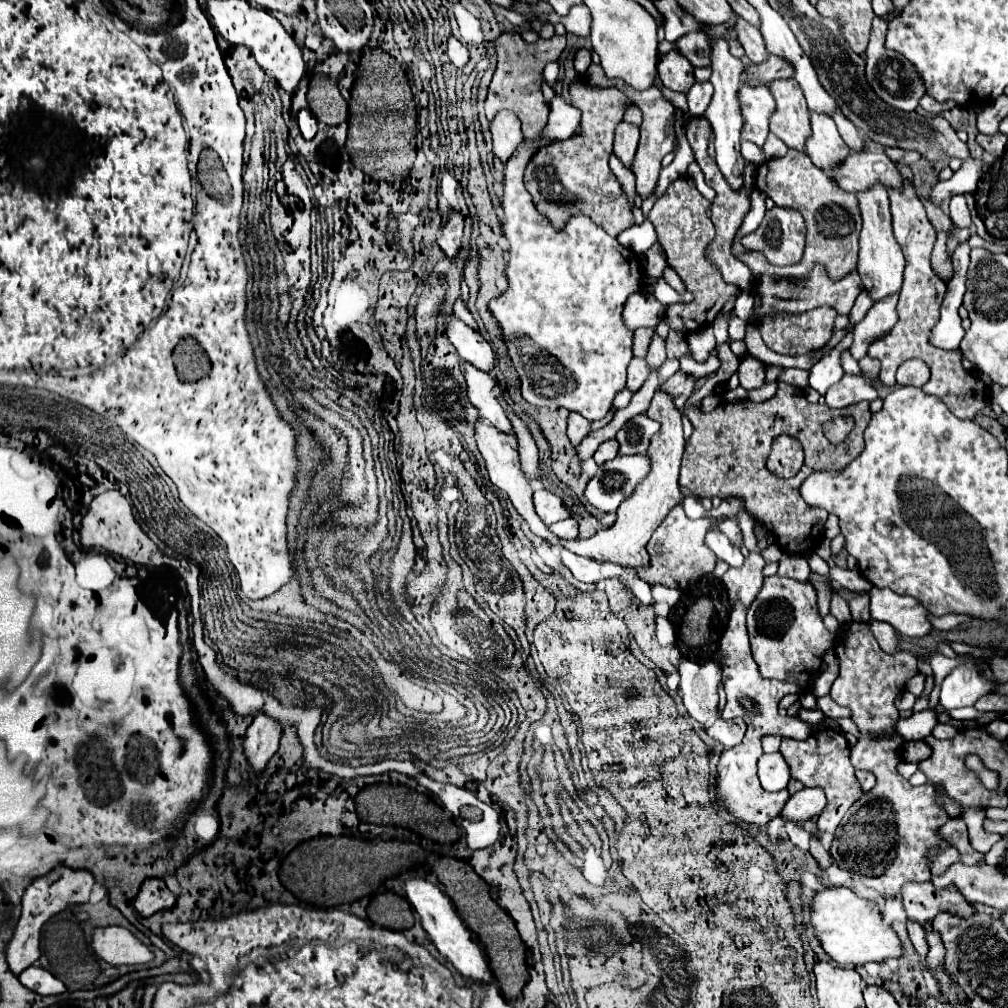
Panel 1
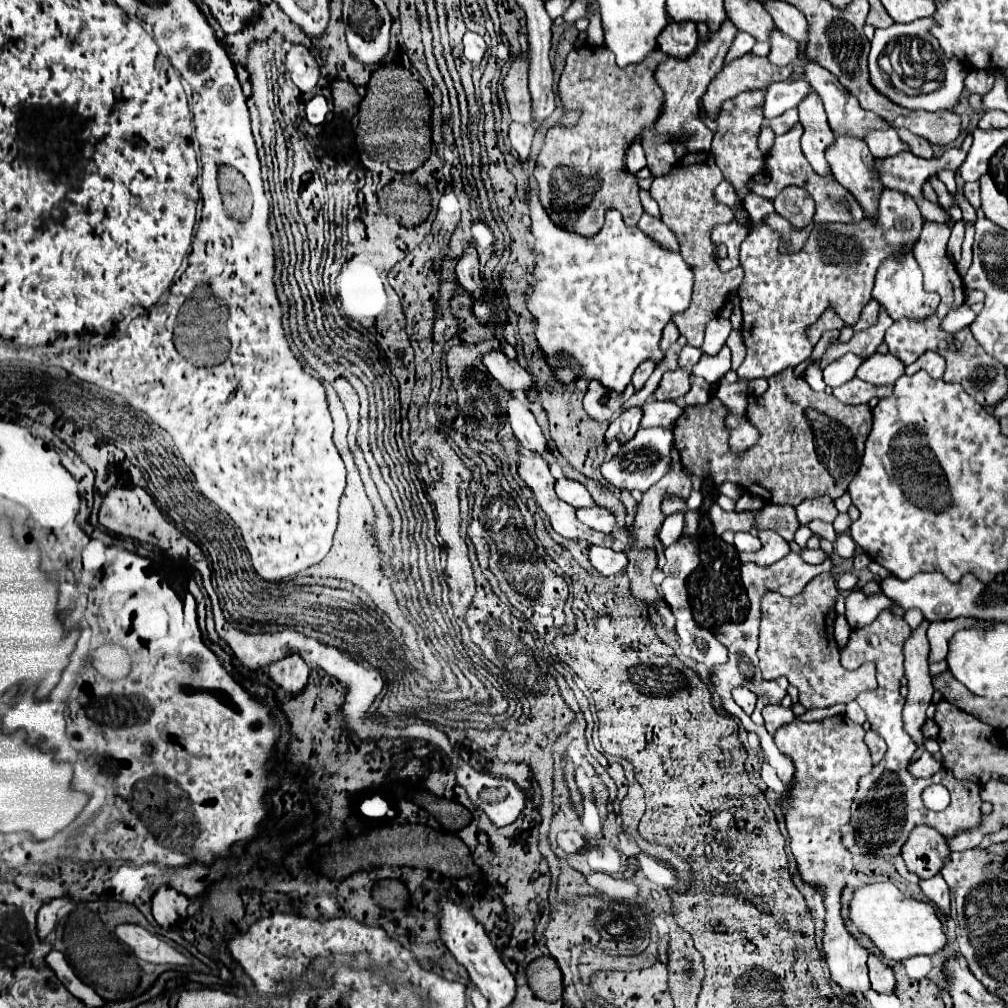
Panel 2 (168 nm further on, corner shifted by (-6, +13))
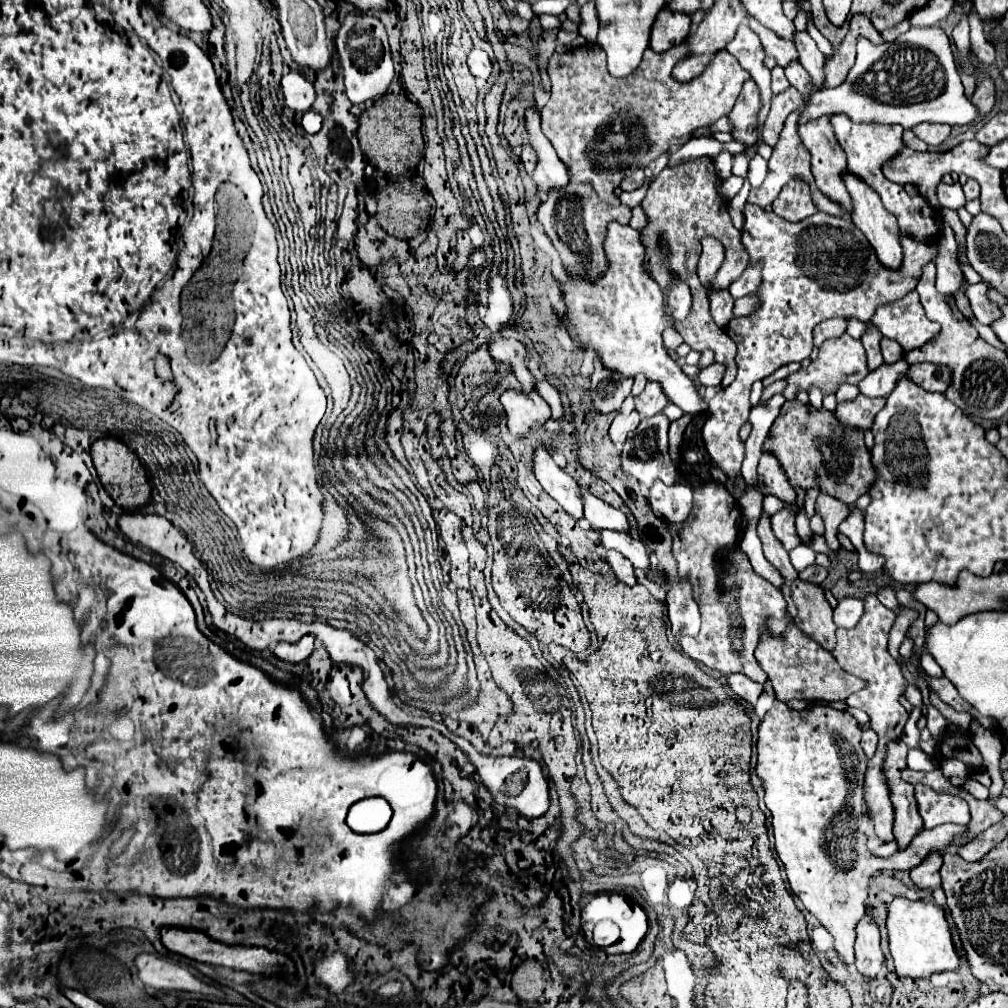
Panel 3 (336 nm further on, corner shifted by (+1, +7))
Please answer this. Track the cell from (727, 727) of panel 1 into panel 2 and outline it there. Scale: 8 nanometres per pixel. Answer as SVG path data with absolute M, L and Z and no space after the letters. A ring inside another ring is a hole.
M738 687L738 689L732 691L732 697L734 697L734 701L744 709L746 715L752 715L752 711L754 711L754 703L756 703L756 695L754 695L752 691Z

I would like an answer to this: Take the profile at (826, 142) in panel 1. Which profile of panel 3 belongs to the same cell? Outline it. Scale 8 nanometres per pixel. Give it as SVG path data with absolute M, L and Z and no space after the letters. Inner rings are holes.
M845 175L845 185L847 191L853 199L853 223L857 229L863 231L863 235L869 239L869 243L873 245L877 259L881 261L881 265L885 265L887 269L899 269L901 267L901 257L903 257L903 249L899 243L899 225L897 219L883 207L881 199L877 197L877 193L873 189L869 189L869 185L865 185L859 177L855 175Z

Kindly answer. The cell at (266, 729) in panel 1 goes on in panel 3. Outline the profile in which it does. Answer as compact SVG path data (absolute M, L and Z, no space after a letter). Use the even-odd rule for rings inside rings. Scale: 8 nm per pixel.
M305 635L299 641L295 641L293 645L289 645L287 641L279 643L273 653L279 659L291 661L291 663L299 663L299 661L305 661L313 653L313 647L315 647L315 637L313 635Z

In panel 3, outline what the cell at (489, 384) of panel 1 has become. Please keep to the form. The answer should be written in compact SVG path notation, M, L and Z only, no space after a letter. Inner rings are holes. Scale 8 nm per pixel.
M539 447L535 451L533 463L535 463L535 475L543 485L543 489L563 507L565 513L569 513L575 519L581 519L583 501L581 501L579 483L553 461L553 457L545 447Z

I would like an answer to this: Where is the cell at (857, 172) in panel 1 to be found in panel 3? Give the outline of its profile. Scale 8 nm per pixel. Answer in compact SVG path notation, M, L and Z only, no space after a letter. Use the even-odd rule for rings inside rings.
M945 223L945 235L941 235L937 249L939 249L939 255L935 257L937 291L943 295L955 295L955 291L963 283L963 273L957 261L957 241L953 237L953 229L947 223Z

